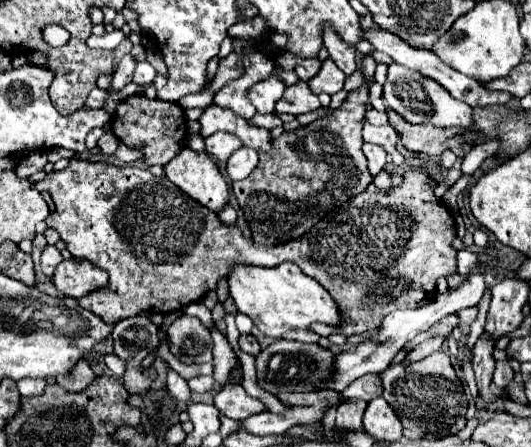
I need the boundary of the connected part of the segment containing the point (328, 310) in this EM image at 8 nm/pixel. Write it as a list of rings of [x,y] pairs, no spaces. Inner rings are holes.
[[[281,263],[277,267],[233,265],[227,283],[237,311],[249,315],[267,337],[279,339],[291,329],[309,329],[313,323],[339,325],[339,309],[327,289],[307,277],[295,263]]]

